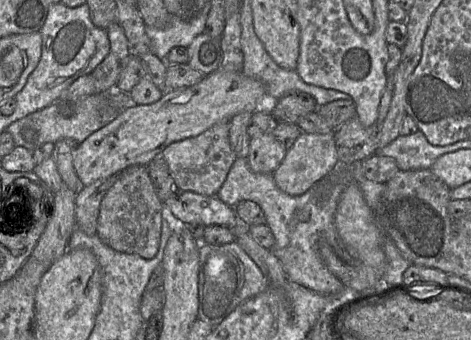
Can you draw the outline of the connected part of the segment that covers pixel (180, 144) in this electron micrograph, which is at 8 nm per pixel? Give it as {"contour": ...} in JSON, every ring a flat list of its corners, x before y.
{"contour":[[223,121,198,134,169,144,162,152,178,191,215,196,237,159,229,141,230,121]]}

